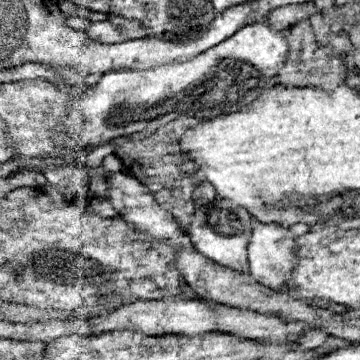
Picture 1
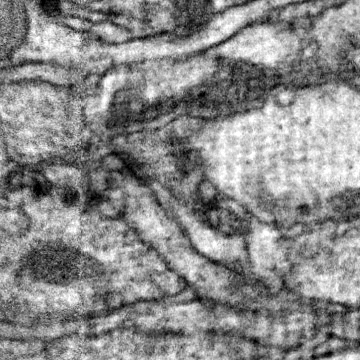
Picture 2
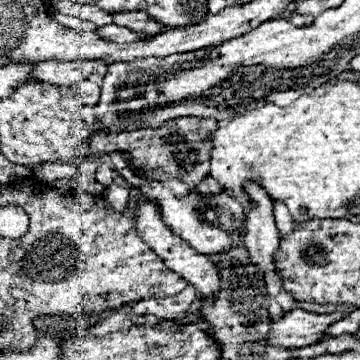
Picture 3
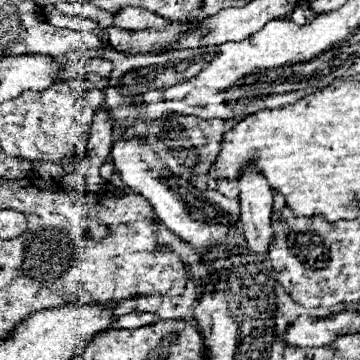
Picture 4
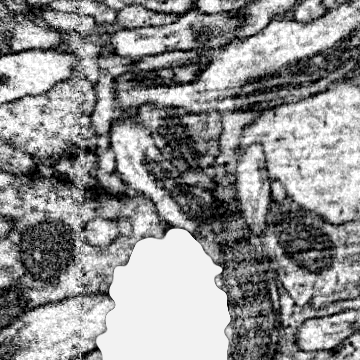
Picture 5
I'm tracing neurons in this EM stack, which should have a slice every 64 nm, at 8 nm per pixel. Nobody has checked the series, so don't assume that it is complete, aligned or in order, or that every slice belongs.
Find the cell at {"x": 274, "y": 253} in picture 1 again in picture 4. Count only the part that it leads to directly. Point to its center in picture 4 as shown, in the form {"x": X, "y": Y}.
{"x": 255, "y": 194}

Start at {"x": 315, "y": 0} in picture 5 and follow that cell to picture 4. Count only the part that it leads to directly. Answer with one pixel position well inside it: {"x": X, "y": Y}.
{"x": 302, "y": 15}

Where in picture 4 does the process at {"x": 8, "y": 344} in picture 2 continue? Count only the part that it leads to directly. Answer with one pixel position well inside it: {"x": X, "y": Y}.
{"x": 55, "y": 263}

